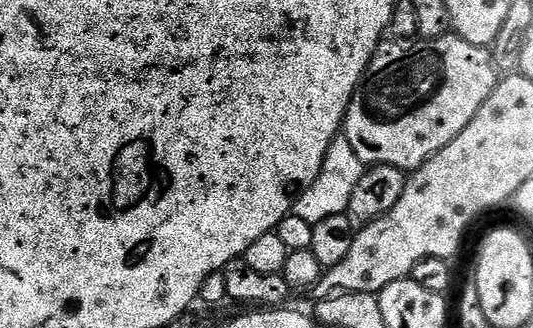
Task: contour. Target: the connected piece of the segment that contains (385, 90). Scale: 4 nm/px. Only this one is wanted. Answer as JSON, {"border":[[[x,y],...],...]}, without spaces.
{"border":[[[454,32],[426,40],[384,40],[351,97],[341,130],[364,167],[392,166],[414,172],[467,127],[496,85],[490,49],[469,44]]]}

